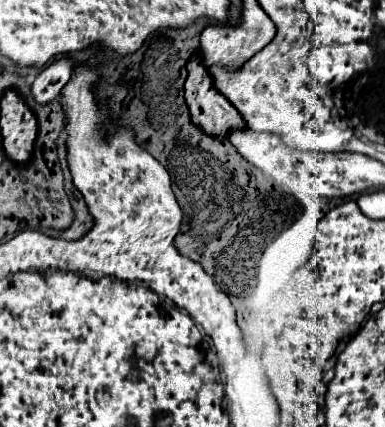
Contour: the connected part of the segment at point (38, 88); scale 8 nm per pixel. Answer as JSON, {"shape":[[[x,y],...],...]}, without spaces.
{"shape":[[[61,59],[57,63],[53,63],[51,67],[43,69],[37,79],[31,85],[31,93],[33,99],[39,105],[49,105],[55,99],[59,99],[61,89],[67,85],[67,81],[71,79],[71,61],[69,59]]]}

